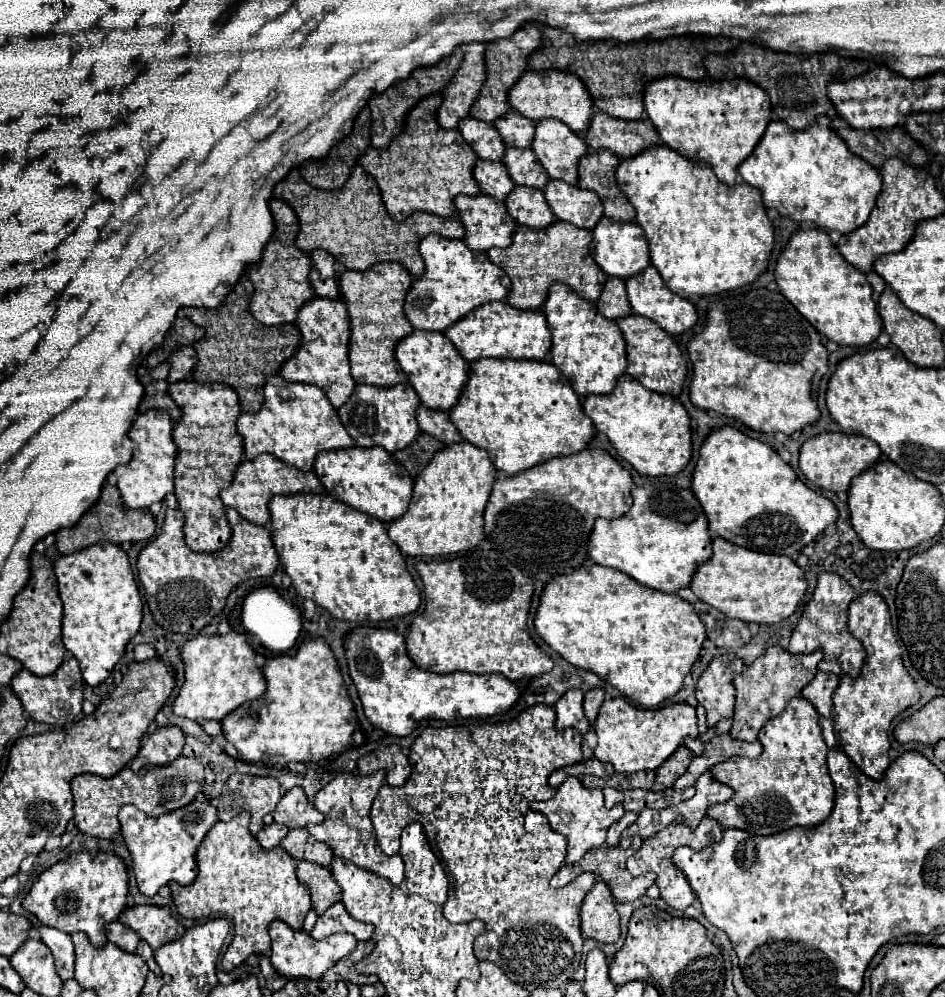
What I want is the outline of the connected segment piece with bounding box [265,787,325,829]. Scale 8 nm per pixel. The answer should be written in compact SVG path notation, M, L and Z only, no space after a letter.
M293 787L287 791L277 809L265 817L265 823L281 823L289 829L293 827L305 827L309 823L323 823L323 813L319 813L305 797L301 787Z

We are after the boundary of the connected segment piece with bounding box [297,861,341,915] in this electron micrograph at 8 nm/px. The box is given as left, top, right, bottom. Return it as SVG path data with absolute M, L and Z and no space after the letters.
M299 861L297 879L301 881L301 885L305 885L309 889L309 895L313 901L313 911L317 915L321 915L331 905L341 901L341 889L325 867L307 863L307 861Z

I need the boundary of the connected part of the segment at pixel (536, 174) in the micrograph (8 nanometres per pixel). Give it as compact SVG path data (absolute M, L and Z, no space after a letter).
M509 147L505 157L503 157L503 163L509 169L511 179L517 185L545 189L545 185L549 181L549 175L543 169L543 165L539 163L539 159L535 157L535 153L531 153L531 149Z

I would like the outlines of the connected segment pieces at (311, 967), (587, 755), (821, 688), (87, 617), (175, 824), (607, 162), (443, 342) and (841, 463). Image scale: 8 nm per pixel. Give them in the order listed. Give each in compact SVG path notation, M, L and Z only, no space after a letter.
M273 921L269 925L271 935L271 953L269 959L275 967L275 971L285 979L321 979L327 969L331 969L339 959L347 957L351 949L355 949L357 941L349 933L335 933L327 939L313 939L305 931L293 931L283 921Z
M593 729L589 733L583 735L583 761L589 761L593 757L593 749L597 745L597 735L593 733Z
M817 671L815 679L801 691L801 695L813 703L813 707L819 711L819 715L823 717L831 717L831 709L833 709L833 693L839 685L839 677L835 677L833 673L823 673Z
M97 543L83 551L59 557L53 569L65 611L63 643L79 661L83 681L95 687L109 677L141 625L143 603L129 557L115 543Z
M203 795L197 797L195 803L165 813L157 819L151 819L145 813L139 813L135 805L125 805L119 811L119 823L121 823L121 835L123 841L131 853L133 861L133 873L139 885L139 891L147 897L153 897L159 887L175 881L179 885L189 885L197 877L197 863L195 863L195 851L199 843L203 841L205 833L217 823L217 809L211 805L211 801Z
M609 149L585 155L579 163L579 187L595 191L599 195L605 207L605 217L633 221L635 209L619 189L615 179L615 169L619 163L619 157L615 157L615 153L611 153Z
M415 329L409 337L397 343L395 357L401 369L407 373L413 389L419 393L425 407L449 411L457 403L469 379L469 363L461 357L457 347L443 333L425 333Z
M821 433L817 437L811 437L803 443L799 465L803 475L809 481L817 481L817 487L827 491L847 491L851 485L851 479L865 469L873 467L881 459L881 449L875 445L875 441L861 437L861 435L847 435L847 433Z

